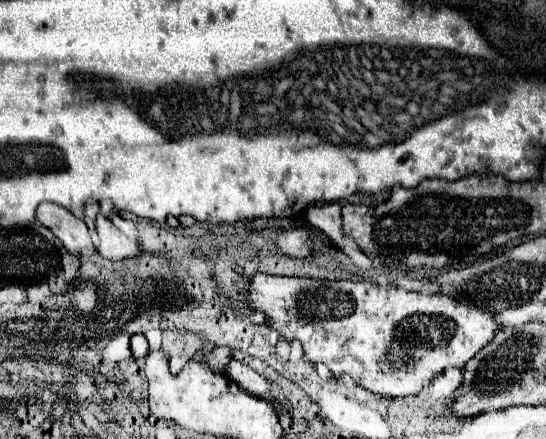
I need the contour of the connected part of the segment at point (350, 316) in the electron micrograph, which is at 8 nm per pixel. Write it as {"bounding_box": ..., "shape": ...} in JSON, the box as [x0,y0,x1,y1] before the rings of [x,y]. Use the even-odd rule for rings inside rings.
{"bounding_box":[247,274,499,398],"shape":[[[255,274],[247,298],[255,310],[261,310],[269,316],[269,324],[279,332],[279,336],[285,336],[287,340],[299,340],[303,344],[303,352],[313,364],[327,364],[335,376],[347,372],[371,392],[389,398],[413,396],[445,368],[463,368],[465,362],[485,348],[499,330],[493,316],[483,312],[479,306],[455,302],[445,294],[407,292],[397,286],[383,288],[367,282],[329,282]]]}

